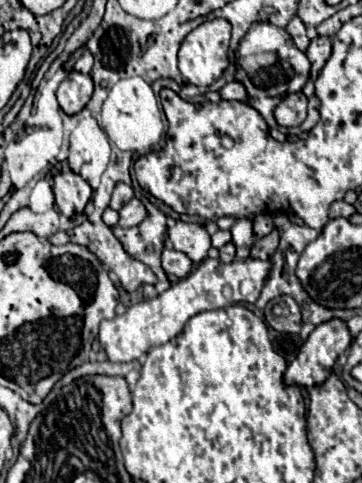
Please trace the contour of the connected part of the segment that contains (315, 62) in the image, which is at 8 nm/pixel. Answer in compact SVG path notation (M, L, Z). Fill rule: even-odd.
M318 36L318 38L314 38L314 40L310 42L310 46L308 46L308 50L306 50L306 56L308 56L308 60L312 62L312 70L310 70L310 78L312 78L312 80L316 80L318 72L322 70L322 66L324 66L326 60L330 58L330 54L332 54L332 44L330 44L328 36Z

